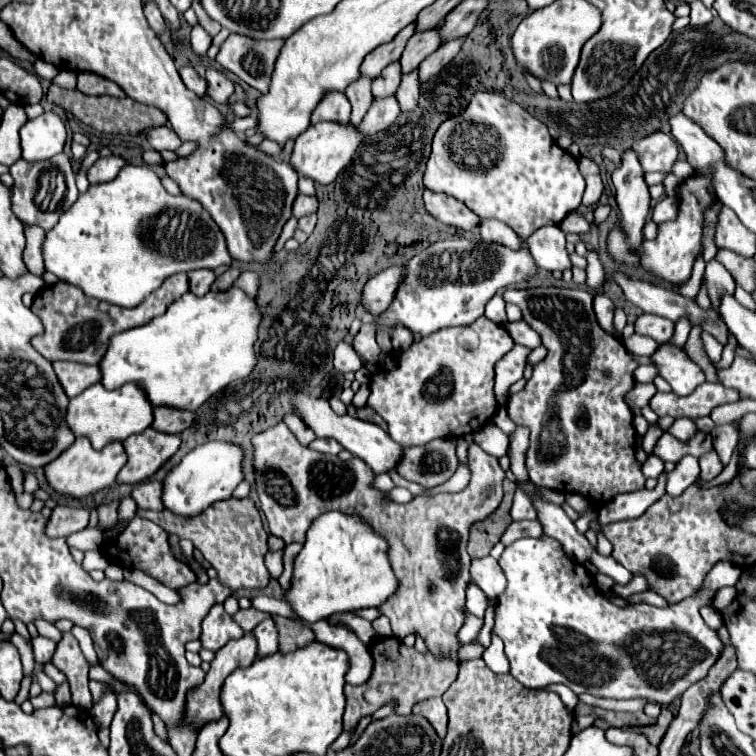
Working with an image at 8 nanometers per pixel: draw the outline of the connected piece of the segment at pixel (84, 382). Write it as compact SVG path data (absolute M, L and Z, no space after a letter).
M56 361L56 363L52 363L52 367L56 371L56 377L60 379L60 385L64 387L64 393L70 399L100 381L98 365L88 367L88 365L70 363L70 361Z

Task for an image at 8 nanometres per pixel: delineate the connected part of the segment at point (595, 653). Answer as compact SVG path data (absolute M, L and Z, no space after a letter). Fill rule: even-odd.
M546 535L540 539L526 537L514 541L504 549L498 563L508 583L504 593L498 597L494 611L494 633L504 641L504 653L510 661L510 673L516 681L530 689L542 689L550 683L564 683L576 695L590 693L610 699L646 697L660 705L670 705L674 699L682 697L682 693L692 683L704 679L704 675L720 657L724 643L720 643L716 631L706 627L698 609L710 601L716 589L734 585L740 577L738 565L720 561L708 573L704 591L698 597L690 597L664 609L646 603L618 607L598 593L588 569L568 557L556 539Z

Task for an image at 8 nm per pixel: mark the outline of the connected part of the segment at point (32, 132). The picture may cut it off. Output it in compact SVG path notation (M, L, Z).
M46 111L44 115L30 119L20 129L22 159L28 163L46 161L56 153L62 153L64 143L66 143L66 127L62 119L52 111Z

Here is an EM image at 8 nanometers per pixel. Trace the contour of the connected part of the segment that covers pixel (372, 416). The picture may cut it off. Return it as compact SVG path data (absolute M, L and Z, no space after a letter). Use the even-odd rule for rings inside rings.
M350 405L348 407L348 415L352 415L352 417L360 417L360 419L364 419L364 421L372 421L372 423L376 423L376 425L380 425L380 427L384 427L384 431L388 431L388 427L386 427L386 423L384 423L384 419L372 409L372 407L362 407L362 409L356 409L354 405Z

